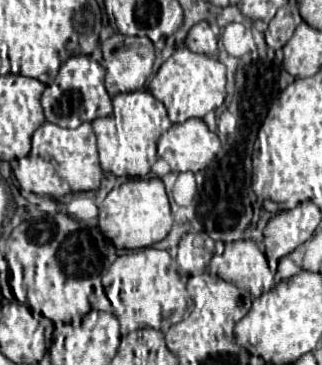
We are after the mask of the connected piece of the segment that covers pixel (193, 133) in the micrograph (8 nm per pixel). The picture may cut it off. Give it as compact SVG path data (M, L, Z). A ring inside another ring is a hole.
M188 119L186 123L172 125L158 139L158 155L168 161L174 173L206 169L218 151L220 139L202 119Z

